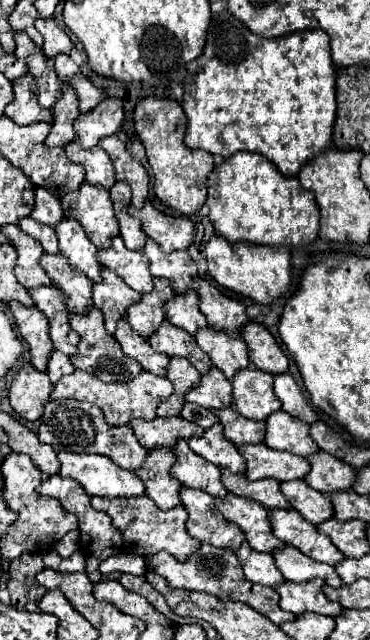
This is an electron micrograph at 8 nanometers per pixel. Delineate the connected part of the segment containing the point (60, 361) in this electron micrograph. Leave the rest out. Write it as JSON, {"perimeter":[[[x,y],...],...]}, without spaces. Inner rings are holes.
{"perimeter":[[[53,350],[51,358],[49,358],[49,368],[47,368],[47,374],[49,374],[49,380],[55,384],[57,380],[61,380],[61,376],[65,374],[73,374],[75,368],[69,360],[69,356],[61,354],[59,350]]]}

